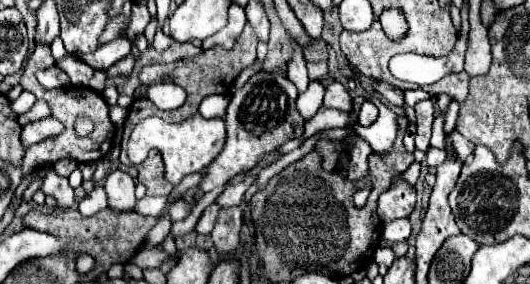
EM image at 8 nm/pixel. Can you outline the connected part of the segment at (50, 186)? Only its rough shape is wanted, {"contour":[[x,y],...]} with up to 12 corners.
{"contour":[[53,170],[43,178],[41,190],[67,210],[73,190],[67,178]]}

